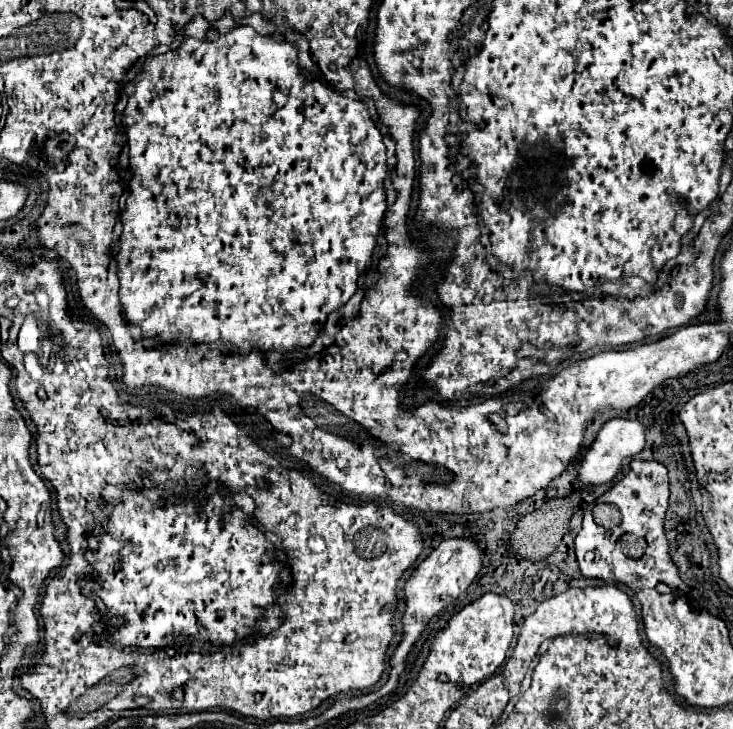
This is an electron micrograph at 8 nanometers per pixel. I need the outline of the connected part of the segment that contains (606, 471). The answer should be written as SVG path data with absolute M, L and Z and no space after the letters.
M614 418L610 422L606 422L596 438L596 442L590 446L588 454L582 460L582 468L580 468L580 482L584 486L594 486L594 484L606 484L610 480L616 478L616 474L620 474L626 466L626 458L632 458L636 454L640 454L644 450L646 444L646 434L644 434L644 426L638 420L628 420L628 418Z

